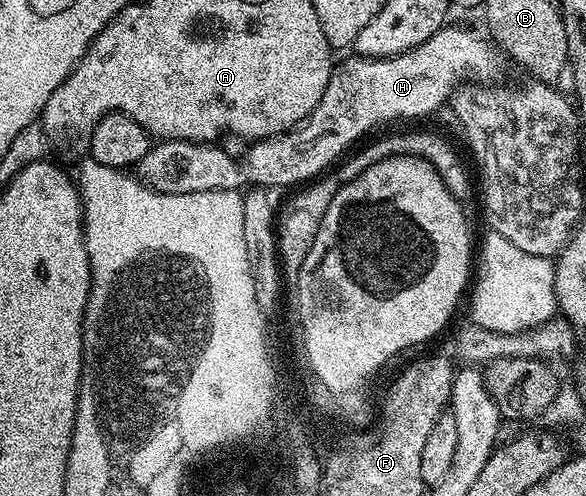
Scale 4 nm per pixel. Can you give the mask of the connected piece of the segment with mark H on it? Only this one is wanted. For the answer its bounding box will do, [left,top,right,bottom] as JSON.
[134,25,502,195]

